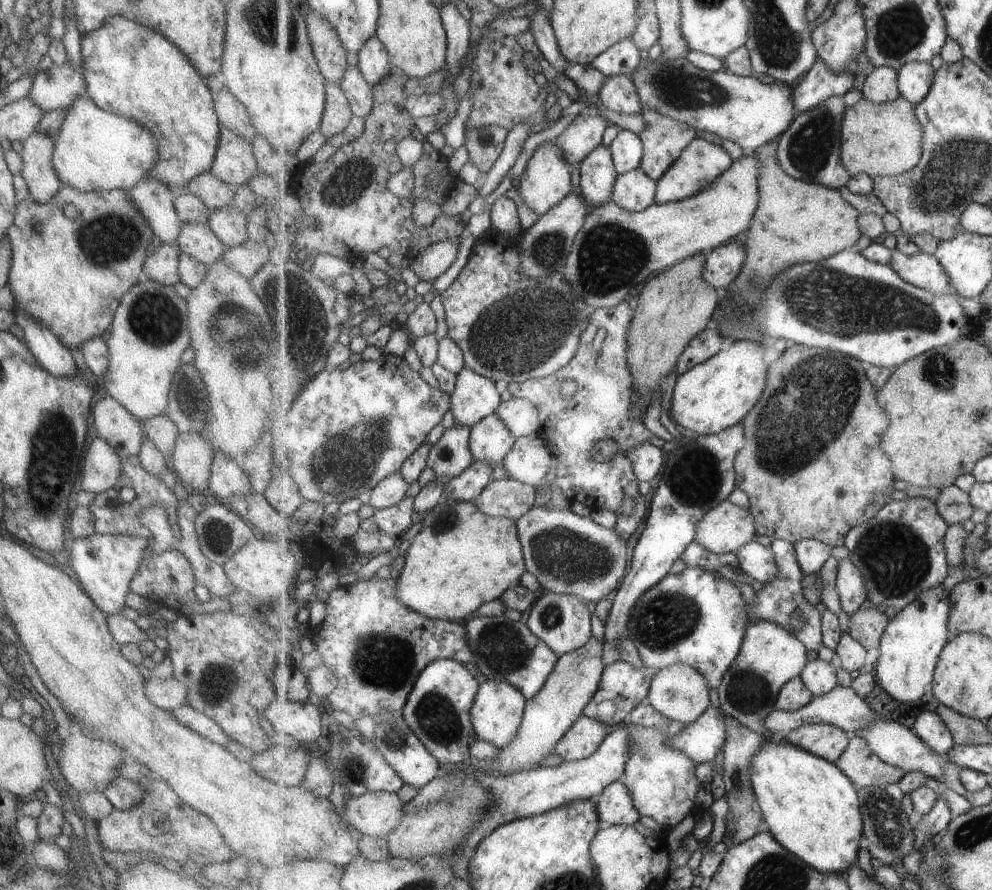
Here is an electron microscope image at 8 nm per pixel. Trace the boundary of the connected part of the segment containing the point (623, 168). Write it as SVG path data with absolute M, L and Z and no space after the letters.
M621 130L610 144L610 149L619 175L642 166L645 147L637 133Z

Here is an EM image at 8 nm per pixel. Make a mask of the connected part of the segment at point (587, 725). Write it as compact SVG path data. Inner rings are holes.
M583 714L556 746L565 761L582 761L593 756L610 735L610 726Z

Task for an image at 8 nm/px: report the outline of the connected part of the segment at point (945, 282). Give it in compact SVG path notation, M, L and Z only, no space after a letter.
M894 249L893 260L890 265L907 282L930 292L936 297L947 295L959 297L951 275L945 270L945 267L935 255L920 252L919 254L909 256Z

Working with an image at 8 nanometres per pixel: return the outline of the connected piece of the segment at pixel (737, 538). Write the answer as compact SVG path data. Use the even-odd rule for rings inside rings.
M727 500L710 510L698 526L697 541L717 554L738 552L756 540L758 528L754 512Z

